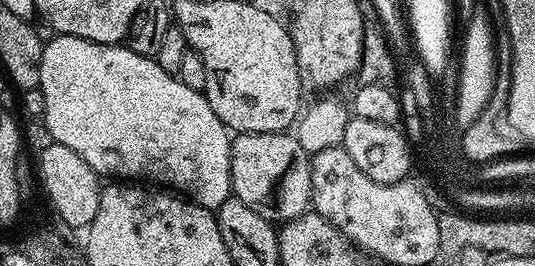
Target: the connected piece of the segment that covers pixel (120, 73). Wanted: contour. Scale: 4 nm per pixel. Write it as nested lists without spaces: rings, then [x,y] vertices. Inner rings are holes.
[[[55,34],[50,38],[54,39],[47,38],[42,48],[38,87],[46,102],[44,122],[53,142],[68,145],[102,177],[165,185],[190,202],[211,209],[231,198],[232,135],[220,117],[212,113],[203,92],[188,89],[177,75],[160,69],[157,58],[131,51],[125,45],[93,43],[71,35]]]

